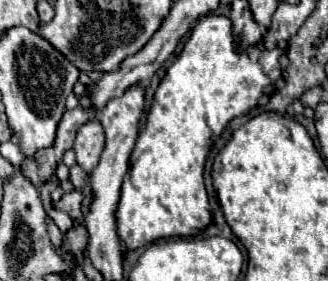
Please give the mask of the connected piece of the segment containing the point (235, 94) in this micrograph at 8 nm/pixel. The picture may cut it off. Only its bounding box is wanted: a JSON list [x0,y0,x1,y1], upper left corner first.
[116,16,282,250]

